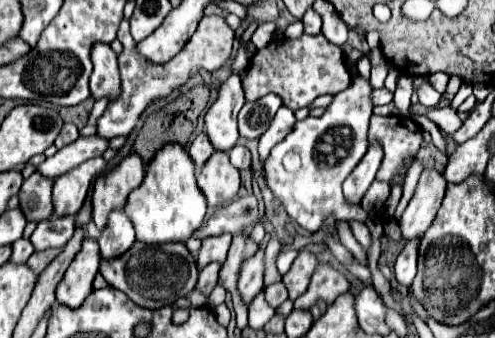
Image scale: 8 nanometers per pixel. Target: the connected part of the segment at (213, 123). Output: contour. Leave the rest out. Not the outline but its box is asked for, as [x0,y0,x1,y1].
[205,75,243,151]

